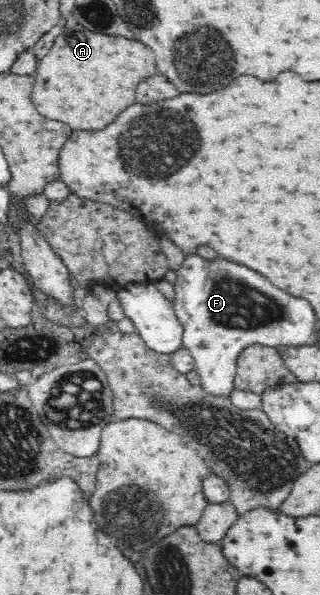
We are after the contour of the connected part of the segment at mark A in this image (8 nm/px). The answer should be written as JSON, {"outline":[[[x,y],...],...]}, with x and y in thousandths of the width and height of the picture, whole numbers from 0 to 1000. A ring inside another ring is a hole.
{"outline":[[[241,39],[231,45],[184,52],[147,92],[119,104],[106,123],[113,136],[100,166],[128,195],[200,205],[228,220],[316,218],[334,215],[347,205],[359,205],[359,198],[384,185],[422,175],[428,145],[484,124],[491,124],[484,91],[466,77],[453,77],[425,64],[300,55]]]}

